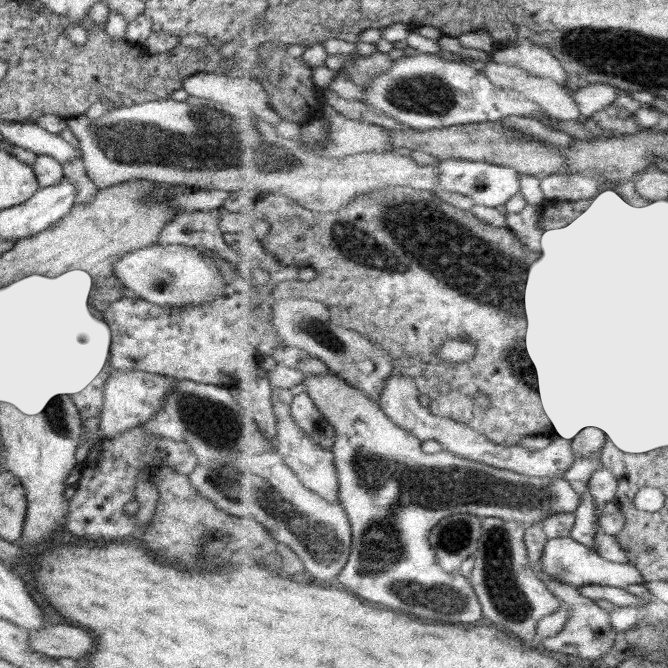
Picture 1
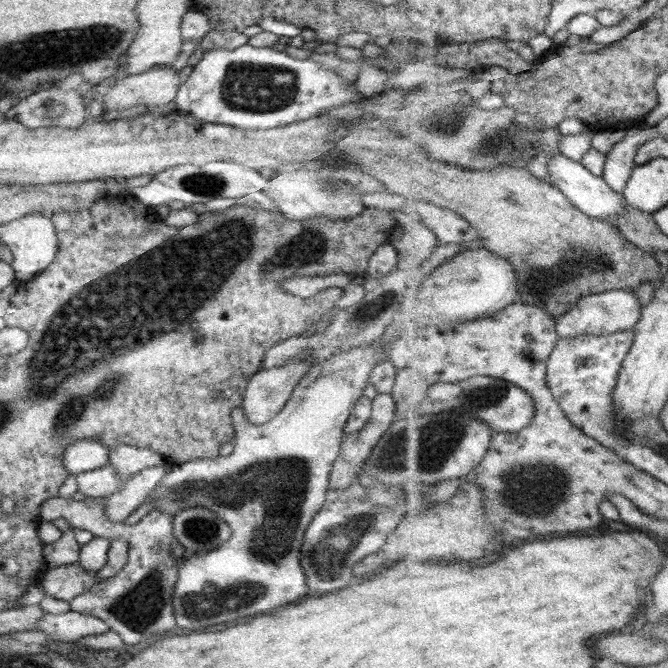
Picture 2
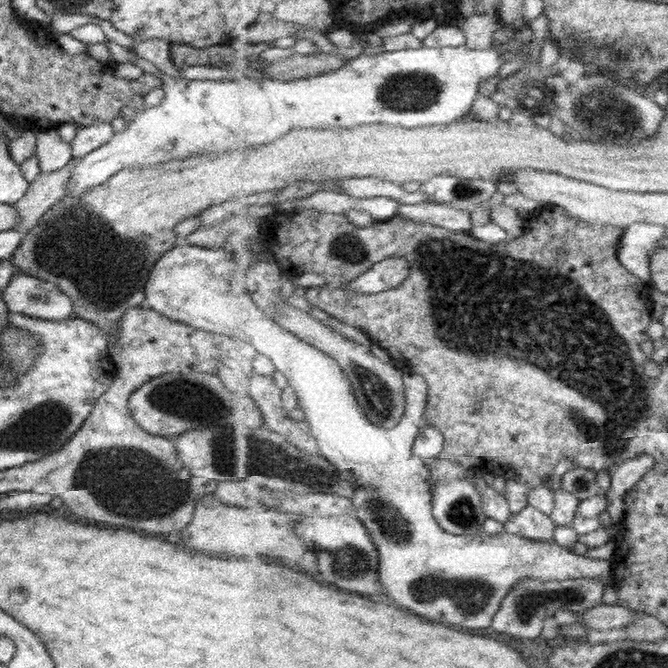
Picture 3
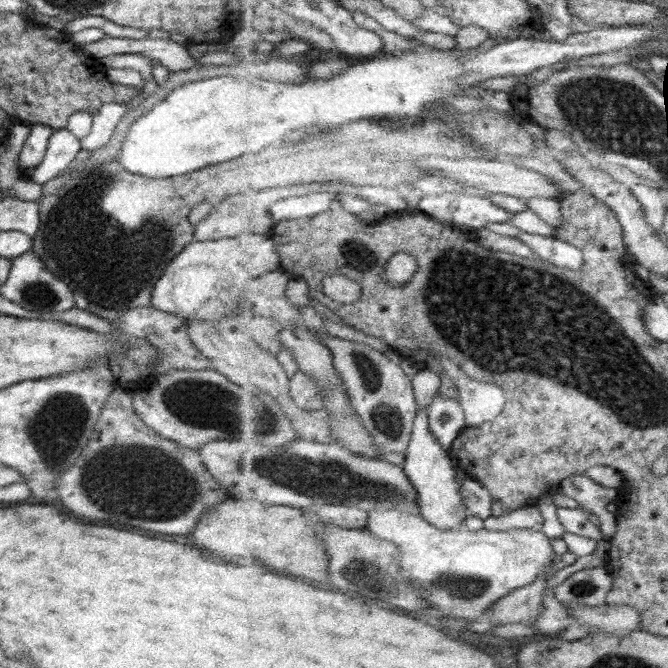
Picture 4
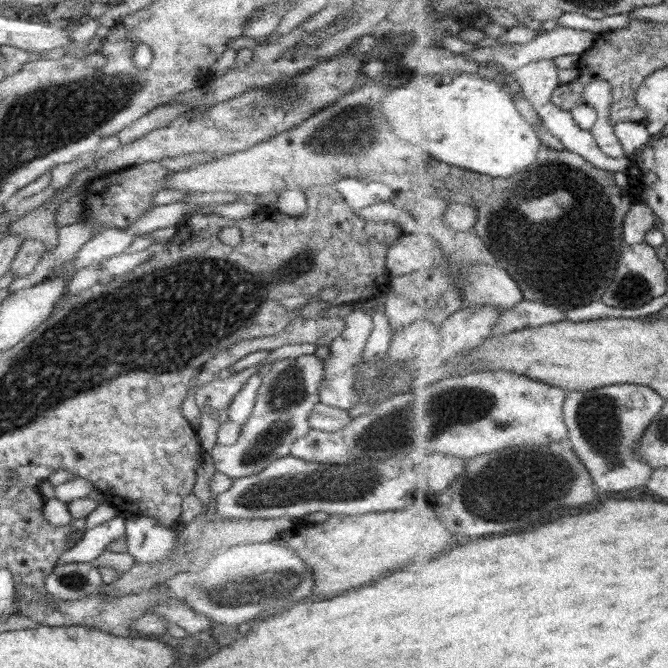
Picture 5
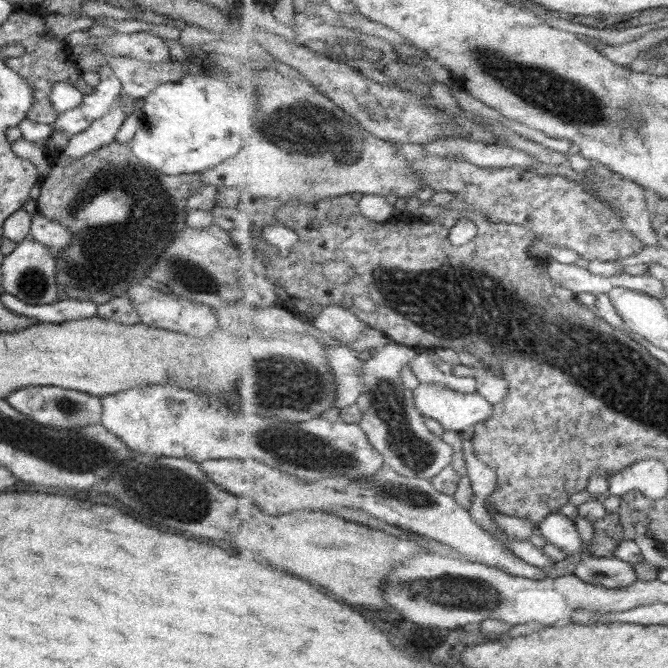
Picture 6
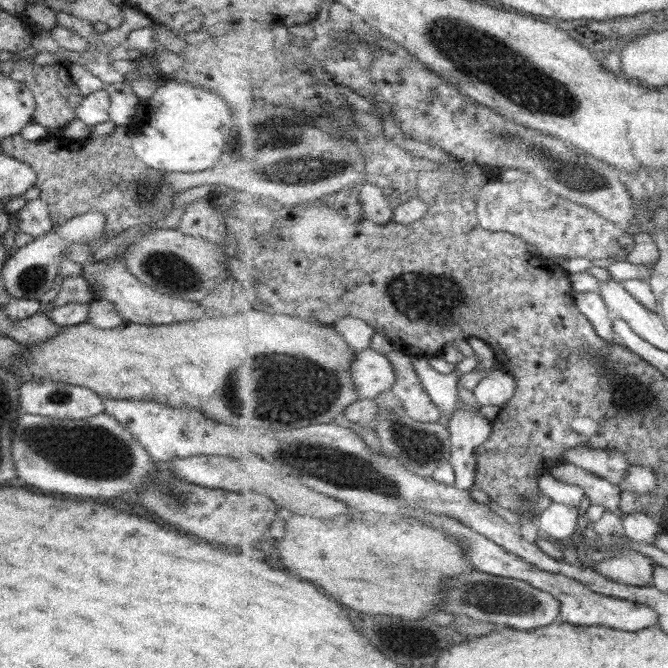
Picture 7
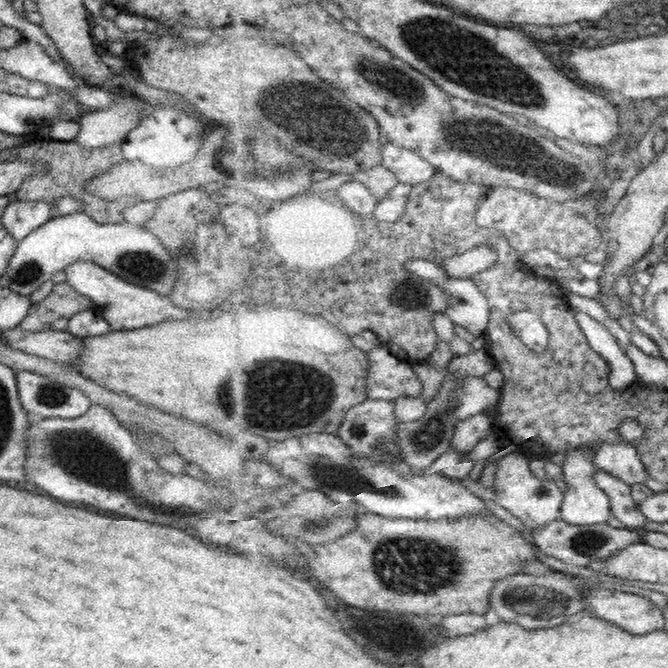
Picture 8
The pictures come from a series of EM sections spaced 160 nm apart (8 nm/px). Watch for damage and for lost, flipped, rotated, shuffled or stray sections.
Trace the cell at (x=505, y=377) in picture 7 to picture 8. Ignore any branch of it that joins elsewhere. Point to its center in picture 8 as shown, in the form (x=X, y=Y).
(x=425, y=441)

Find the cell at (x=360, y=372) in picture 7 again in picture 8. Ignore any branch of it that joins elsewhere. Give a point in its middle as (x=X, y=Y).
(x=390, y=378)

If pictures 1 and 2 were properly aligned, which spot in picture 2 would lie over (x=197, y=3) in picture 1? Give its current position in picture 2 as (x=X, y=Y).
(x=479, y=0)

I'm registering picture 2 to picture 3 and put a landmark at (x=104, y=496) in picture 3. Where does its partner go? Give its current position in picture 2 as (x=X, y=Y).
(x=560, y=501)

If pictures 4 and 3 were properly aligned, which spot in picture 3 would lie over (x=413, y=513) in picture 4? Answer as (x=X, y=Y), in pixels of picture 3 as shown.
(x=419, y=512)

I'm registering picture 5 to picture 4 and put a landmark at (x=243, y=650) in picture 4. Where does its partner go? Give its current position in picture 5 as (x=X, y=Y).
(x=424, y=650)

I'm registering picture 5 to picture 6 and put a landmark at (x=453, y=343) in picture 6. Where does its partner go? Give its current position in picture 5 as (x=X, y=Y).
(x=214, y=343)

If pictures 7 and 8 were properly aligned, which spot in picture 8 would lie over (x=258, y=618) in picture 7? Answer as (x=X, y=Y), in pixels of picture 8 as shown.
(x=266, y=617)

